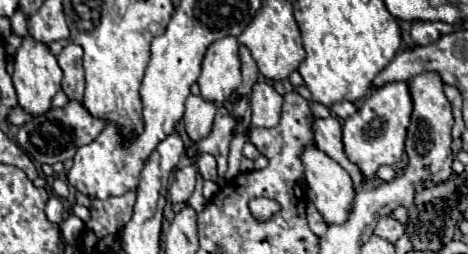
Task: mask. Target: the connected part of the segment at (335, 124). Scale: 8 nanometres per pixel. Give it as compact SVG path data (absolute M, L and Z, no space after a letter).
M316 118L314 120L314 138L316 138L316 146L322 148L322 152L326 152L332 160L336 160L350 174L356 188L360 188L366 182L360 168L356 164L352 164L344 154L342 126L340 126L340 122L336 118L326 118L326 120Z

